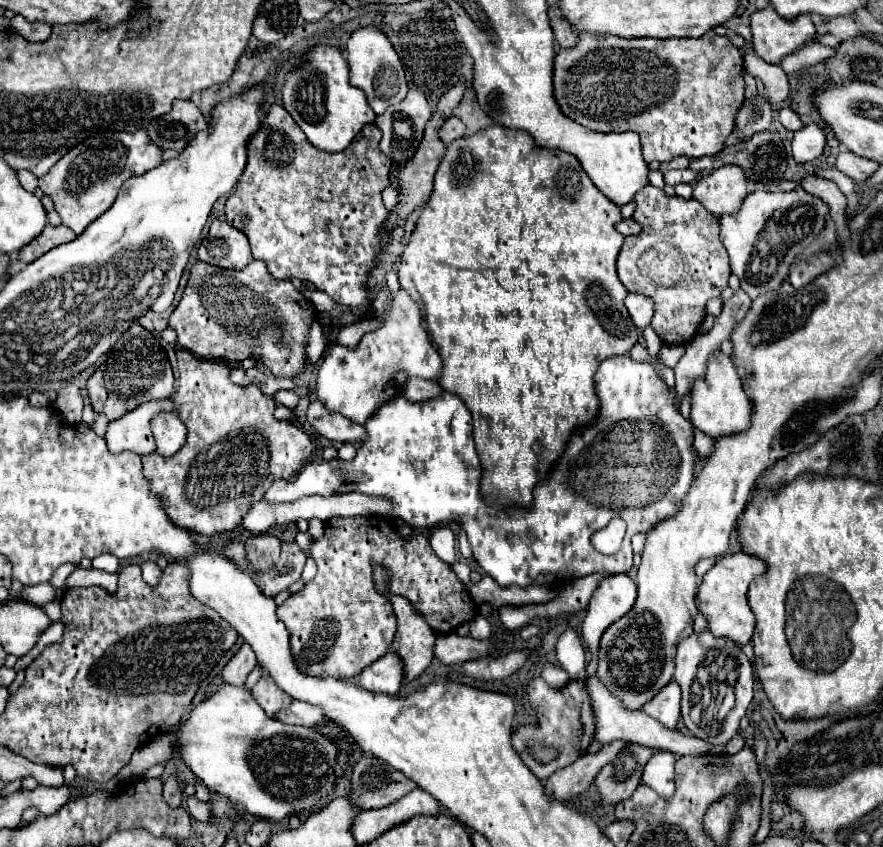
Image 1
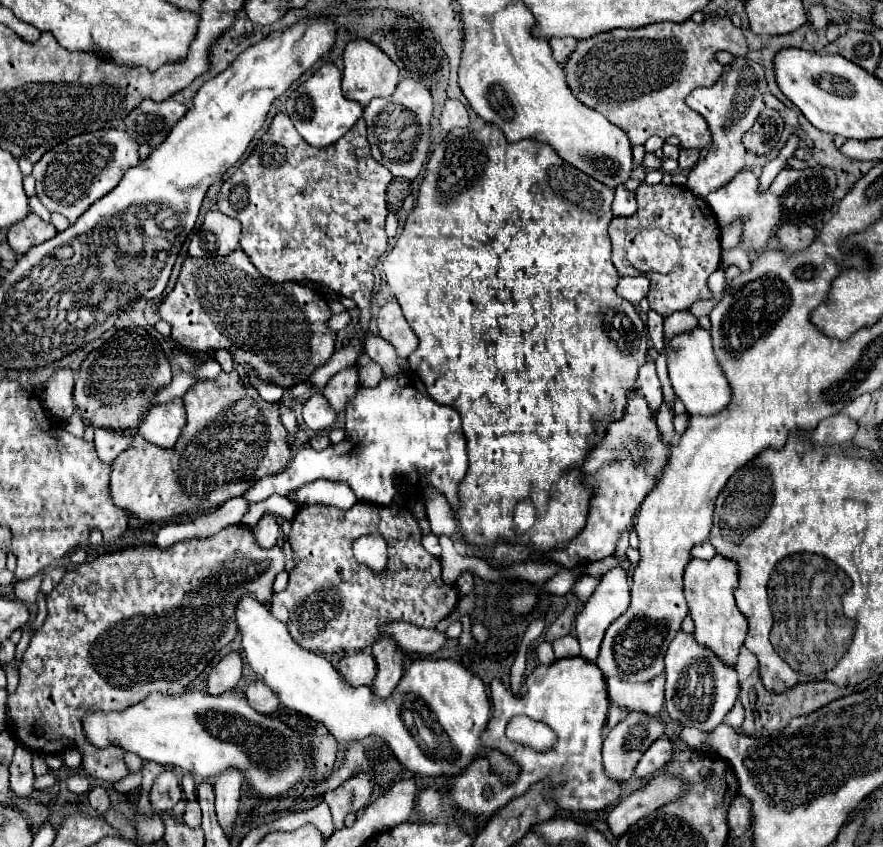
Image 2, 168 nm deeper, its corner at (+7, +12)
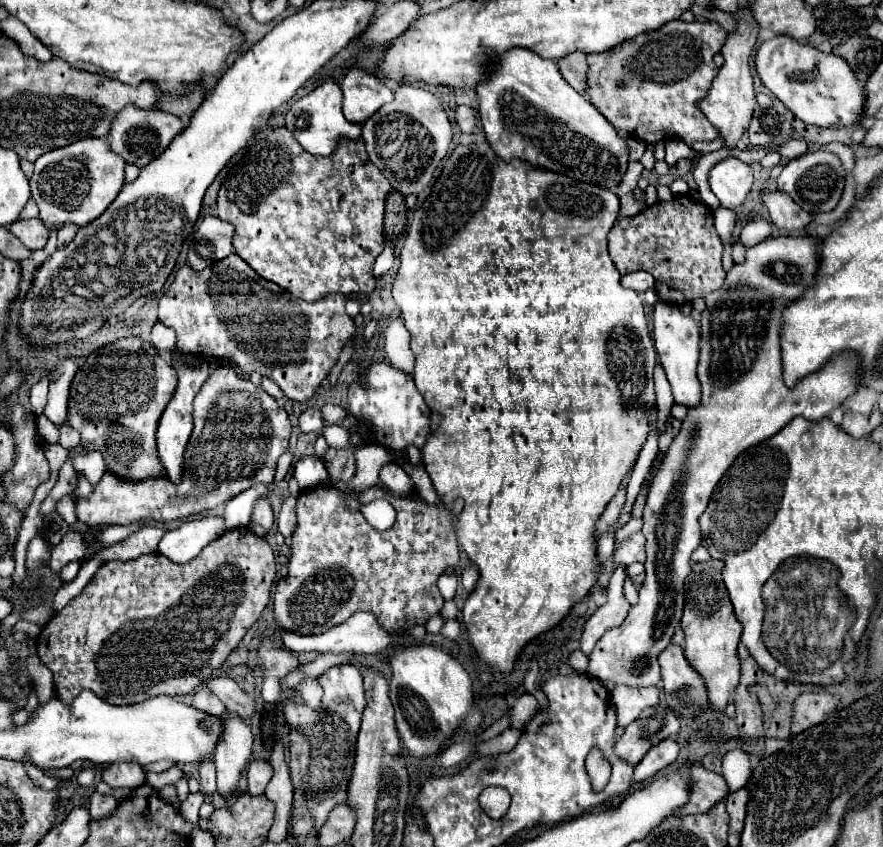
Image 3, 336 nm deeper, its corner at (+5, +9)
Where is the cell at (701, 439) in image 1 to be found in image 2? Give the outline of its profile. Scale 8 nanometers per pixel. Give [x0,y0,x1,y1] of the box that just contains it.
[672,414,689,445]

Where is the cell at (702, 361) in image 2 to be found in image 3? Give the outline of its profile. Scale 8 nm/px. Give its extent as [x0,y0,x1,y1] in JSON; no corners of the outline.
[653,299,701,407]

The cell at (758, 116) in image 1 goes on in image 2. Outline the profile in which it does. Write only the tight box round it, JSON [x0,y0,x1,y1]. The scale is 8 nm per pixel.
[687,56,767,198]

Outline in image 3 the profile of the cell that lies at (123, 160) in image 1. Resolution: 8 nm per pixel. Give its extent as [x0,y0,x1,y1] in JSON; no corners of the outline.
[29,137,127,229]

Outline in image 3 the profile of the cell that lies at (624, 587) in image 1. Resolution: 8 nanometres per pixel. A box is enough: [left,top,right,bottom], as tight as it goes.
[579,565,629,655]

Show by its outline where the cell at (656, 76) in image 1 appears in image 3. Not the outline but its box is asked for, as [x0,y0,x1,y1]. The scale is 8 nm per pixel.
[587,19,727,147]

